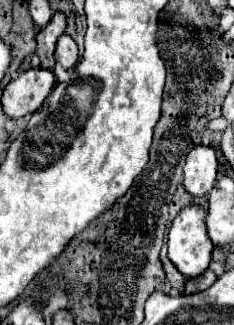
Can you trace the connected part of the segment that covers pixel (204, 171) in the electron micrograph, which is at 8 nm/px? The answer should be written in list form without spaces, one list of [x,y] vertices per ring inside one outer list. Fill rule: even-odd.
[[[196,145],[190,149],[186,155],[186,165],[184,165],[184,187],[190,195],[202,197],[206,195],[218,173],[218,155],[216,149],[210,145]]]

